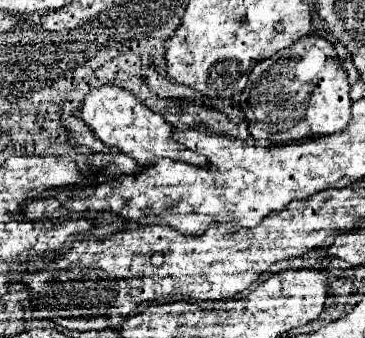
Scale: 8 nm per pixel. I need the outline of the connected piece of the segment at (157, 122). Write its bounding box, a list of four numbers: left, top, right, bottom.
[76,84,206,166]

